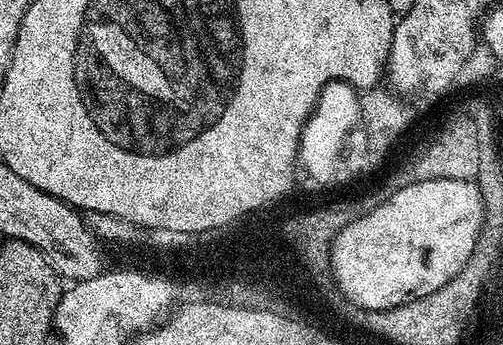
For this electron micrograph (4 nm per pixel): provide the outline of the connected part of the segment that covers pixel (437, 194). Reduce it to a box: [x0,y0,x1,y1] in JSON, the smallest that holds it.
[330,179,485,310]

